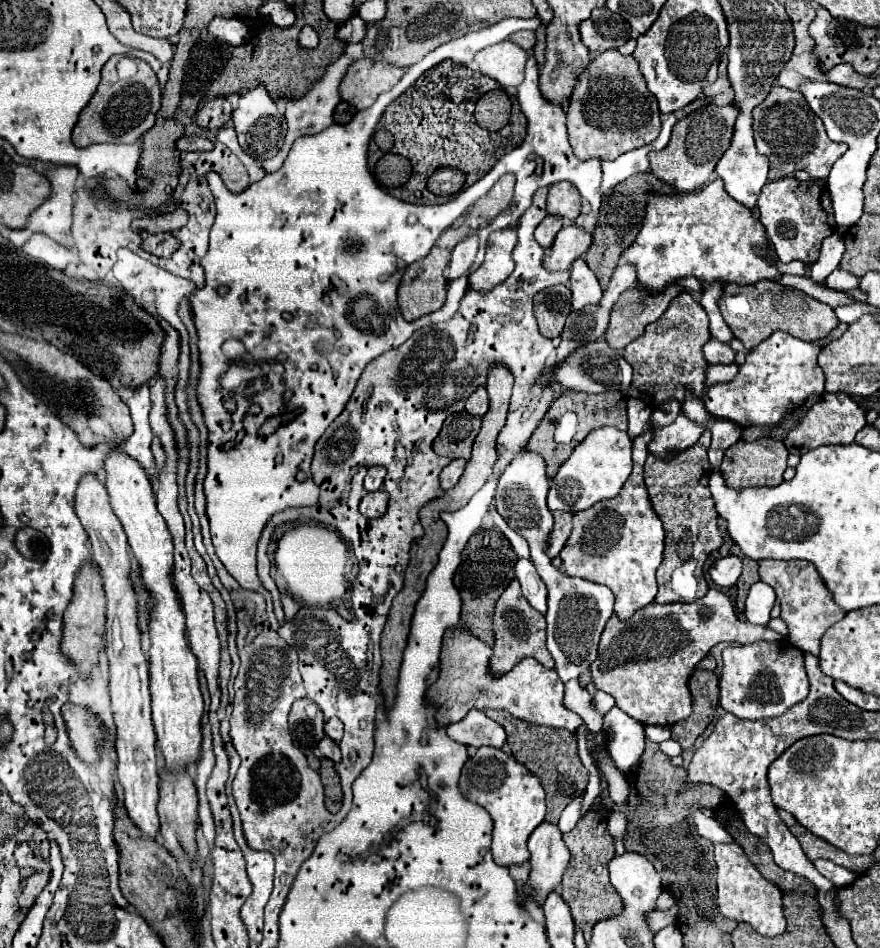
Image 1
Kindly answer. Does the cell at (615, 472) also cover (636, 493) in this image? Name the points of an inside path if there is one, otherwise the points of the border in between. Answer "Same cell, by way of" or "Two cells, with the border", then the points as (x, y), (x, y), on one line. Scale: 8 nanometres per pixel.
Two cells, with the border (573, 513), (588, 510), (603, 500), (613, 499), (619, 494), (621, 488), (624, 488), (625, 482), (632, 474), (632, 439)

